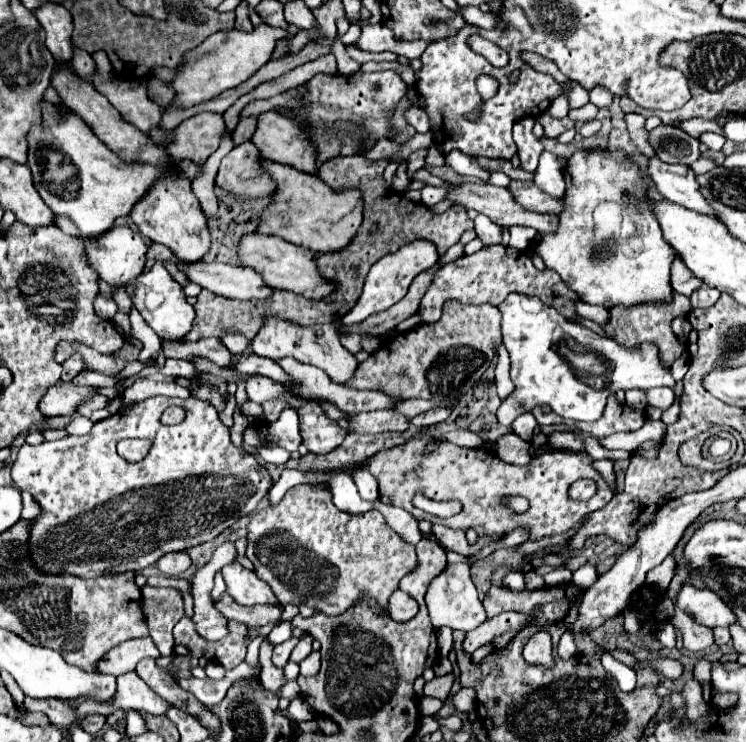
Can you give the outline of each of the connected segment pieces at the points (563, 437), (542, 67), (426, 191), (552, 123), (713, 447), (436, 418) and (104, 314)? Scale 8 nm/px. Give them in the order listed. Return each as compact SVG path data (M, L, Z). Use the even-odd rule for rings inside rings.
M552 432L548 434L548 444L552 448L560 448L560 450L574 450L574 452L580 452L584 450L582 448L582 442L576 440L572 434L568 432Z
M523 51L521 53L522 59L529 64L534 70L551 75L562 86L568 86L570 79L566 77L554 62L547 58L529 51Z
M426 184L420 192L422 192L422 202L424 202L426 206L432 206L432 204L436 204L436 202L441 202L446 197L445 189L434 188L434 186L430 186L430 184Z
M548 114L540 116L540 118L538 118L538 122L544 126L546 136L558 136L558 134L562 134L564 130L571 129L575 125L575 122L568 118L568 116L566 116L564 120L552 120Z
M714 438L712 444L708 446L708 456L716 458L716 456L724 456L730 450L730 442L726 438Z
M438 406L438 408L432 408L432 410L424 412L424 414L414 416L414 418L412 418L412 424L418 426L418 428L422 428L422 426L432 426L432 424L444 422L450 414L452 414L452 408L442 408L442 406Z
M98 294L96 302L94 302L94 308L96 308L96 314L105 320L112 320L113 316L118 311L118 306L114 302L113 297L105 297L102 296L102 294Z

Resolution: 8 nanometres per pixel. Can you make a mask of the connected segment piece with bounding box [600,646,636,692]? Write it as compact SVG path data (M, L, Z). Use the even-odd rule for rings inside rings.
M600 646L600 650L602 650L600 662L602 662L604 670L608 670L608 674L612 674L619 690L624 692L632 691L636 687L636 672L628 666L620 666L620 662L616 662L602 646Z

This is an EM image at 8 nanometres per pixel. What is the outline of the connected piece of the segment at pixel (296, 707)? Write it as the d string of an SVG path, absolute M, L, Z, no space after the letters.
M302 696L294 698L286 710L278 710L278 712L280 712L282 716L290 716L290 718L294 718L294 720L298 720L298 722L302 722L302 720L312 720L312 718L316 716L316 714L312 714L312 708L308 706L308 702L306 702Z

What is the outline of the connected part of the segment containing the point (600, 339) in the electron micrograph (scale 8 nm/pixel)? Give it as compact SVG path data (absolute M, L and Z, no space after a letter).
M512 292L498 310L502 312L502 336L512 360L510 378L514 382L514 392L502 400L496 412L498 422L506 428L510 428L520 414L532 412L542 404L548 404L562 418L592 422L600 418L612 392L632 388L648 390L654 386L674 388L676 384L670 370L660 364L656 346L642 344L636 350L622 348L614 340L564 318L556 308L542 304L536 296Z

